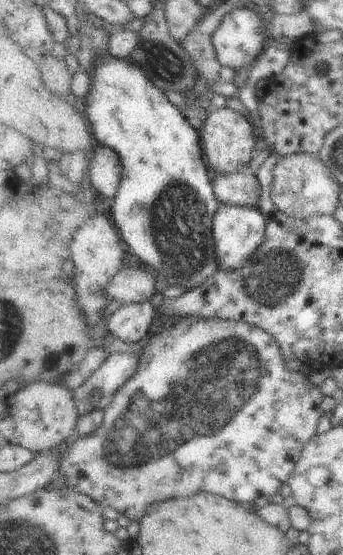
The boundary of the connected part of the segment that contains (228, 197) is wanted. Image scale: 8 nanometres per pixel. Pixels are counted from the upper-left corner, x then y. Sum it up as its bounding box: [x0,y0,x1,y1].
[214,174,263,209]

